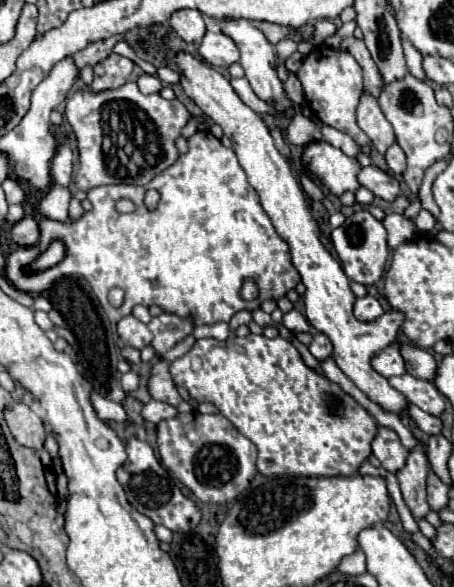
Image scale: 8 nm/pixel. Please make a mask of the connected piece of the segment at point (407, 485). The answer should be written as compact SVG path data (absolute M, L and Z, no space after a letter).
M419 442L415 448L409 450L407 464L397 474L403 498L405 498L405 502L411 508L415 518L423 518L431 510L427 500L425 500L427 474L429 474L429 460L425 454L425 444Z

